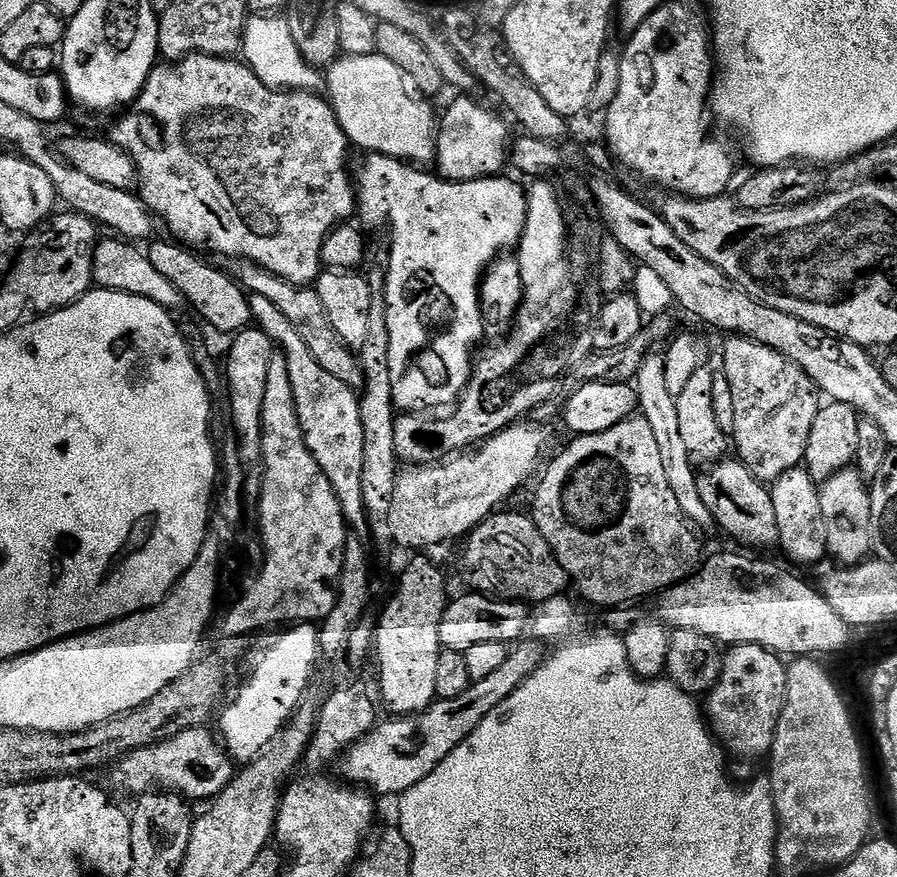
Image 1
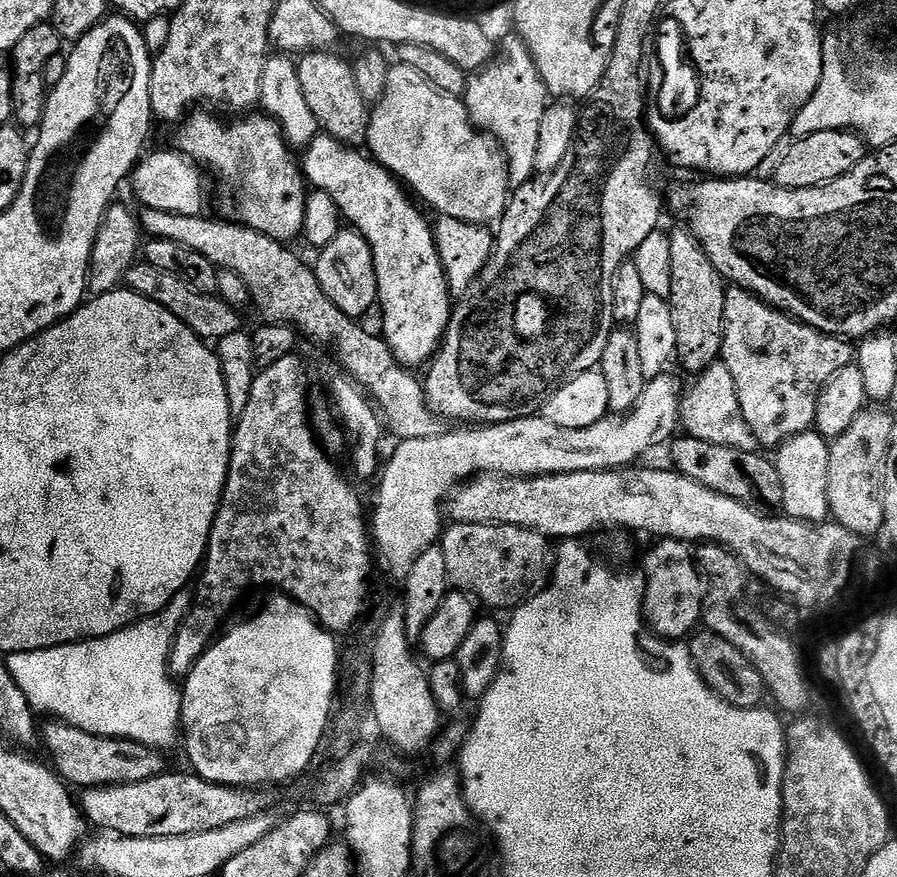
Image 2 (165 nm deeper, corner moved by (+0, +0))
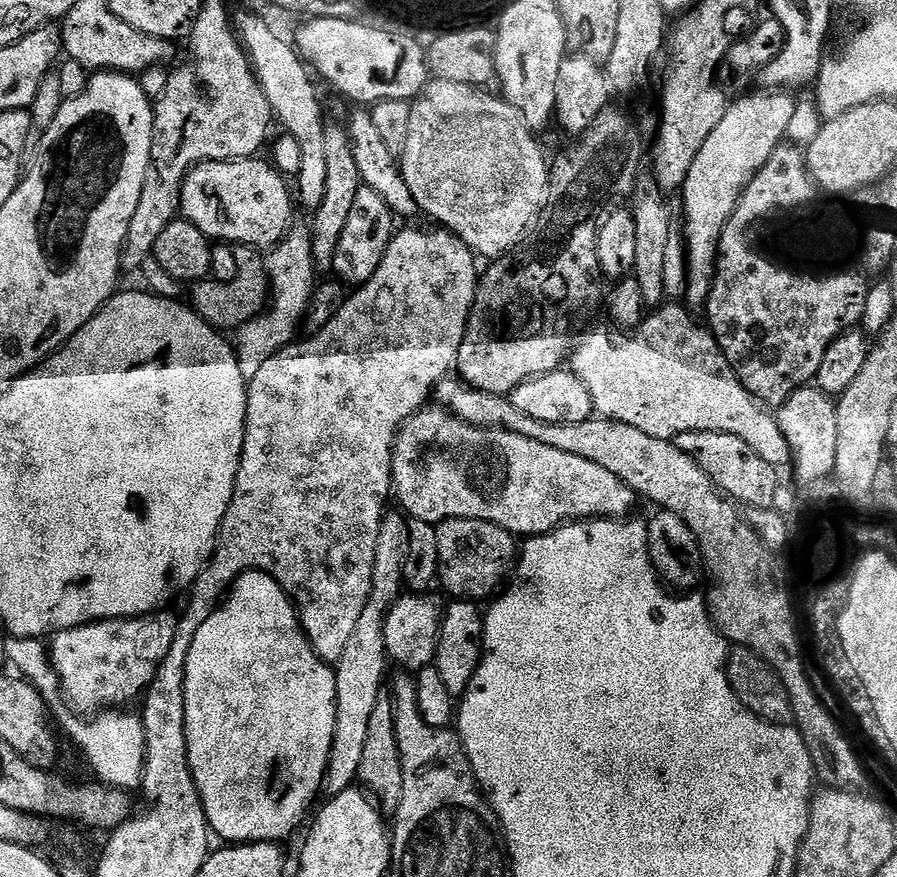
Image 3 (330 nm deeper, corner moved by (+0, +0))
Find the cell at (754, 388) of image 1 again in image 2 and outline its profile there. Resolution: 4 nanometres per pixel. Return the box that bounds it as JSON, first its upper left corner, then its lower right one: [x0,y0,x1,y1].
[720,287,854,450]

